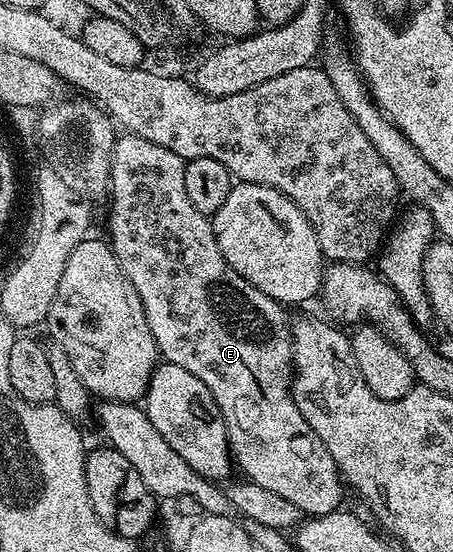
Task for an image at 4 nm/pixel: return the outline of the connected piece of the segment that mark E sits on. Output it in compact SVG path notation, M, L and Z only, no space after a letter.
M124 133L119 136L112 150L112 164L108 174L107 194L112 195L112 208L108 211L108 235L107 242L112 248L112 256L120 262L122 273L134 285L138 297L142 297L142 305L146 309L146 321L150 321L150 333L154 333L156 338L156 350L162 356L163 362L182 365L182 369L187 369L189 373L194 373L206 389L210 389L210 397L218 405L222 413L222 421L226 425L226 437L228 438L228 450L235 466L245 471L247 478L251 482L262 485L262 489L270 489L270 493L278 493L278 497L286 497L286 501L291 501L299 511L305 516L315 517L325 515L331 511L341 510L340 487L342 488L342 476L340 470L336 468L334 457L322 445L322 441L306 425L306 417L294 405L294 397L290 390L289 376L294 371L294 340L290 326L290 315L287 315L285 308L270 298L266 293L262 293L250 281L246 281L241 275L237 275L236 270L222 257L222 249L218 249L216 234L212 228L212 220L207 215L198 213L194 205L190 205L190 197L186 197L186 173L184 165L186 160L178 157L178 153L170 153L170 149L162 149L162 145L154 145L154 141L146 141L142 137L131 133Z

